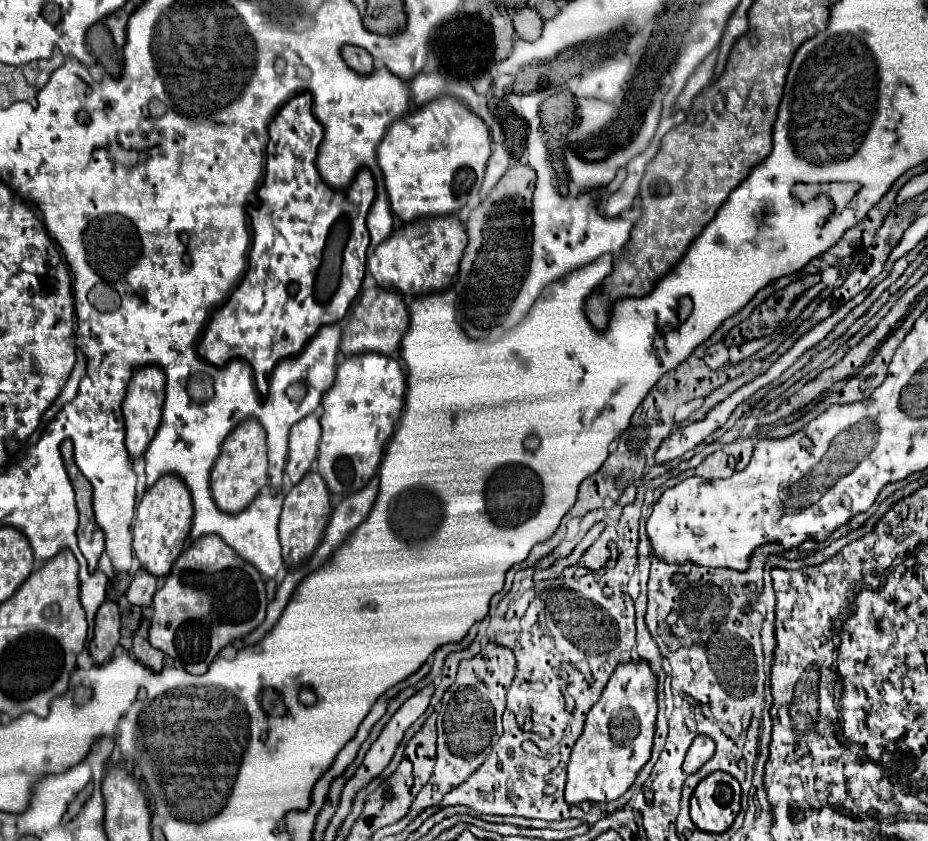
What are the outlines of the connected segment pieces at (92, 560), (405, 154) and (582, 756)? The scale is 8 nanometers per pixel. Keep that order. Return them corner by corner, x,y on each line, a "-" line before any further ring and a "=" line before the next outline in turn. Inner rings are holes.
94,526
92,542
86,542
86,540
80,538
78,544
80,544
80,550
82,550
84,558
88,560
88,570
94,572
94,568
96,568
96,564
98,564
98,558
100,558
102,550
104,550
104,532
102,532
98,526
=
440,96
420,106
416,112
392,122
378,146
378,164
384,172
384,182
394,214
398,214
404,222
422,216
456,214
468,202
470,194
480,190
484,168
490,158
490,144
492,140
488,134
488,126
484,126
484,120
476,118
476,114
468,110
468,106
452,96
=
626,662
620,664
604,692
602,698
592,706
586,718
582,736
572,748
566,780
566,802
610,802
620,798
642,766
650,760
652,738
656,730
658,712
658,676
650,668
650,662

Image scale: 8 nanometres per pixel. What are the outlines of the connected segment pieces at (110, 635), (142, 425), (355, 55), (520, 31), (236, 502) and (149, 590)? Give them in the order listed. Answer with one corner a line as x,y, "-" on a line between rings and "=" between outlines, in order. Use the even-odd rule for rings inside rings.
114,600
102,602
98,614
96,614
96,626
94,626
94,638
88,644
90,654
96,662
104,662
112,656
116,644
120,640
120,610
=
154,364
140,368
128,384
128,392
126,392
126,400
122,404
122,410
124,410
124,418
126,418
126,448
128,448
130,456
134,456
134,458
142,456
146,452
150,440
156,434
156,428
160,424
160,416
162,416
164,386
166,386
164,370
=
342,46
342,58
344,62
356,70
358,74
368,74
370,70
374,70
374,58
364,50
364,48
356,48
356,46
=
530,6
514,10
512,24
514,24
516,34
524,40
536,40
542,32
542,18
536,12
536,8
530,8
=
246,418
242,420
224,440
220,456
212,468
212,496
218,504
220,510
224,512
240,512
244,510
254,496
260,492
262,486
268,482
268,460
266,460
266,430
262,428
256,418
=
138,568
128,592
126,592
126,598
130,604
136,604
136,606
150,606
152,604
152,596
158,588
158,578
144,572
144,568

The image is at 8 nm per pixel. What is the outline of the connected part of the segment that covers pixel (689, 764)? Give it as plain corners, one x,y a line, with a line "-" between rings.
704,734
696,736
690,750
688,750
688,754
686,754
682,770
686,774
696,772
704,762
708,762
708,758
712,758
712,754
714,754
714,742
710,738
706,738

